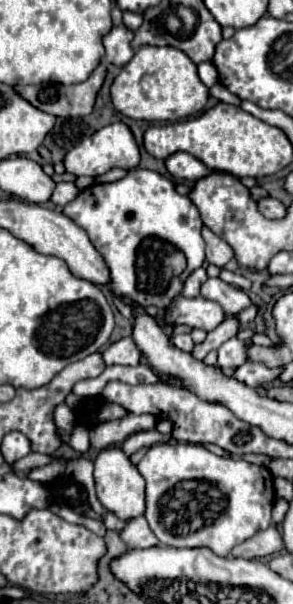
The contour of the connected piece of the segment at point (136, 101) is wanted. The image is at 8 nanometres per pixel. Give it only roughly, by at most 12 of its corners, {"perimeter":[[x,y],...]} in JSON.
{"perimeter":[[140,47],[110,87],[142,121],[196,115],[208,87],[176,47]]}

